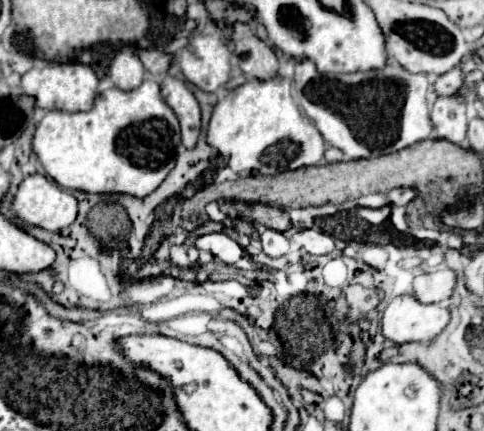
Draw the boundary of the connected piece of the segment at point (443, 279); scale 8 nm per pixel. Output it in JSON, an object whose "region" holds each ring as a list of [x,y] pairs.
{"region":[[[423,274],[415,278],[413,294],[423,302],[423,304],[433,304],[449,298],[453,294],[453,276],[451,274],[441,274],[441,276],[429,276]]]}

